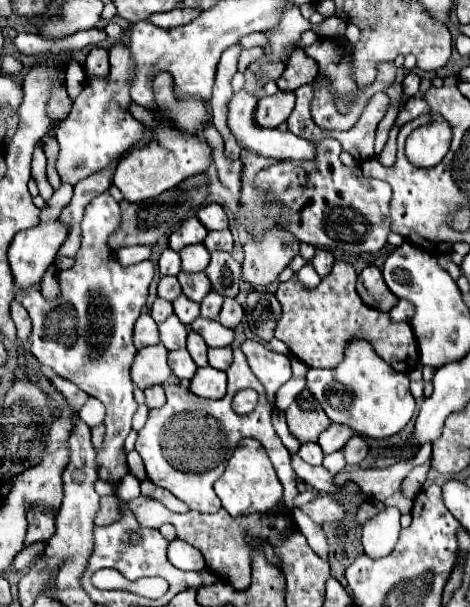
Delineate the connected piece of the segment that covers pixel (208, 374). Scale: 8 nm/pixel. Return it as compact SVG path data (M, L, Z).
M208 367L196 371L190 381L190 391L204 399L222 399L226 395L226 373Z

